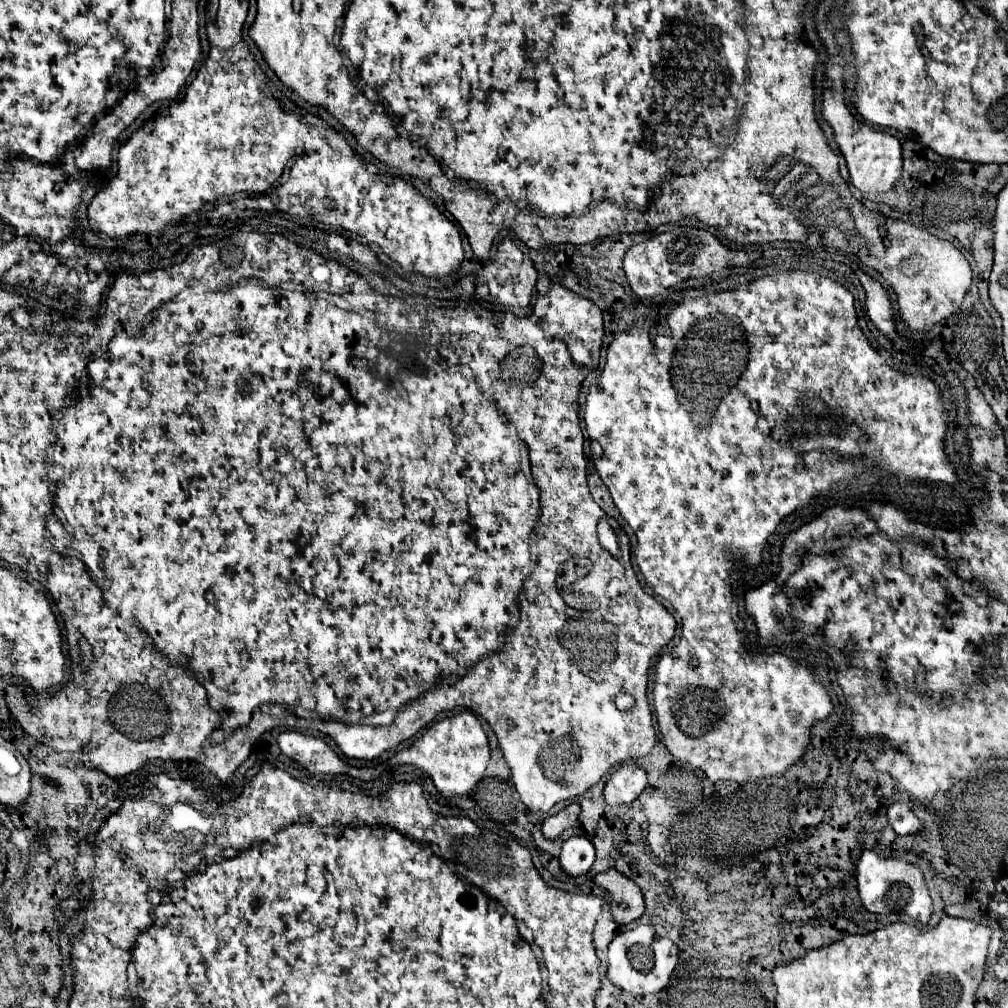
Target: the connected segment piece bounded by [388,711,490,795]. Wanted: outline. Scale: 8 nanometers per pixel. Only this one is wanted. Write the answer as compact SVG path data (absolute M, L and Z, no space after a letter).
M470 711L440 719L438 723L434 723L428 731L426 731L426 741L418 739L414 741L408 749L395 754L389 761L388 767L397 765L416 765L420 769L424 769L436 789L442 795L466 795L484 775L486 765L490 761L490 745L488 745L488 737L478 721L478 717Z

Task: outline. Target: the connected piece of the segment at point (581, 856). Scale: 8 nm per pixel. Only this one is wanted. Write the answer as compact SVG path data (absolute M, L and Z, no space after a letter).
M570 837L564 841L560 865L568 875L584 875L594 863L594 845L588 837Z

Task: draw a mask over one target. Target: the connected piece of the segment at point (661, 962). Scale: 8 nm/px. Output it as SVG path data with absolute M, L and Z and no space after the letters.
M642 923L630 931L618 933L608 947L608 979L632 995L662 991L668 985L676 963L678 947L668 937L658 937L650 923Z

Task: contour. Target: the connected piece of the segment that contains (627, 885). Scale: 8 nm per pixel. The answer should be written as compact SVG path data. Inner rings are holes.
M608 869L608 871L598 873L594 877L594 883L612 895L610 909L612 909L612 917L618 925L628 925L642 917L644 897L642 897L640 887L632 879L624 877L616 869Z

